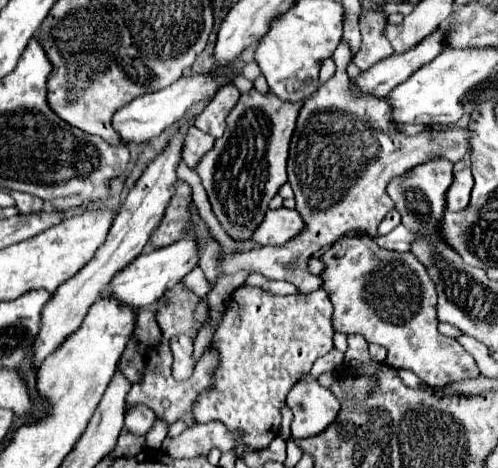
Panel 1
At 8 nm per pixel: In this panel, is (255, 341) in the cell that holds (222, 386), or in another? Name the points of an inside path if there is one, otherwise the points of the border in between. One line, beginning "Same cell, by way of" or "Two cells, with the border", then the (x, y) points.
Same cell, by way of (243, 364)

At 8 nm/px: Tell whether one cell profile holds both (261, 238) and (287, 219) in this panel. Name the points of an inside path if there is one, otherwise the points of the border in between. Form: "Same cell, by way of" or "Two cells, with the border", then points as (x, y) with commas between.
Same cell, by way of (275, 228)

